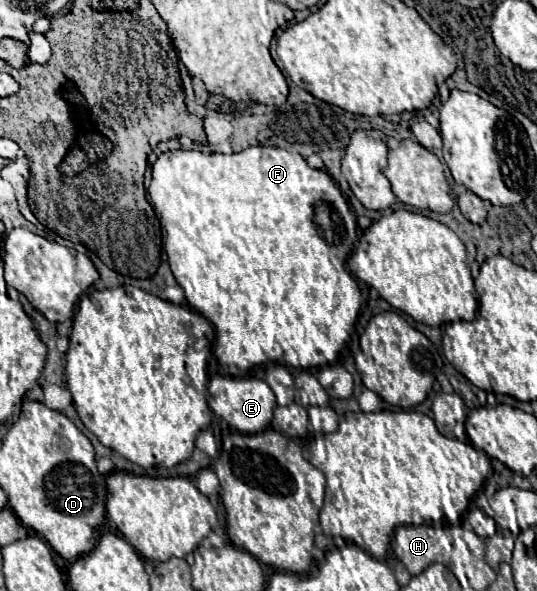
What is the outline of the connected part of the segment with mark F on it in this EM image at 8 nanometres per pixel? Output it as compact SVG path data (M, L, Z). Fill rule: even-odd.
M258 145L232 155L220 155L220 153L206 155L200 151L178 149L178 151L162 153L156 159L156 163L152 165L152 181L150 181L148 193L150 193L150 203L155 209L162 228L166 231L164 250L178 285L184 289L185 300L194 311L202 313L216 327L214 355L218 357L218 363L224 375L242 377L248 373L248 369L264 363L280 363L290 369L312 369L312 367L326 367L328 363L334 363L340 349L344 347L344 343L355 330L358 311L362 305L362 295L358 289L358 283L346 269L346 259L358 235L356 217L352 215L350 205L342 197L338 185L326 171L310 169L298 153L290 153L278 147Z

